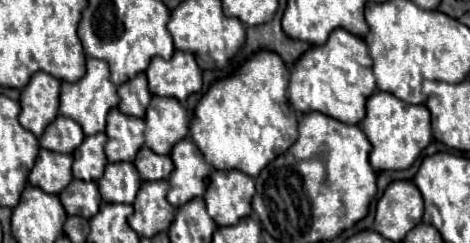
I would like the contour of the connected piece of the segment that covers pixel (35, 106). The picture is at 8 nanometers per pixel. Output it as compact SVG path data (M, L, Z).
M39 71L21 91L19 121L35 137L43 135L47 125L55 121L59 115L59 87L61 87L59 79Z

